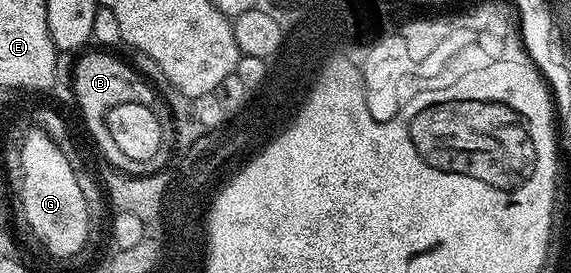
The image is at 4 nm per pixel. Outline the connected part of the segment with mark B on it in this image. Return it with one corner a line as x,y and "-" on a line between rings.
106,50
96,51
98,52
87,51
82,54
87,54
87,56
79,55
75,59
73,68
75,98
82,103
82,108
85,108
86,121
89,121
90,128
93,129
93,134
98,139
98,144
105,149
106,155
102,160
114,169
130,168
130,171
142,175
142,162
136,162
136,158
126,160
128,154
122,153
116,147
112,134
108,134
106,115
112,110
112,106
120,106
124,102
140,102
140,106
154,108
159,103
160,97
149,82
143,79
125,59
124,61
117,60
116,57
109,56
111,53

